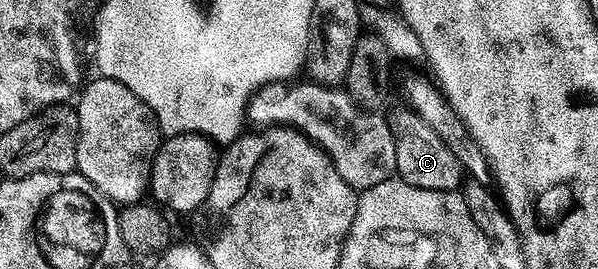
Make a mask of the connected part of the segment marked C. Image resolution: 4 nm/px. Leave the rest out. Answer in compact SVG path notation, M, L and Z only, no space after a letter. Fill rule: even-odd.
M411 108L396 110L387 115L388 127L394 136L396 174L414 188L459 191L464 178L464 166L460 158L448 147L448 142L431 126L429 119Z

